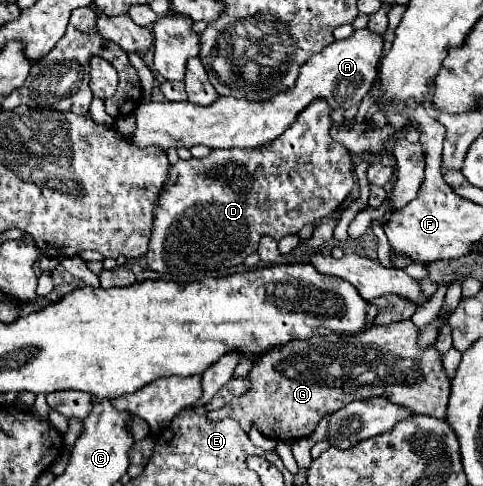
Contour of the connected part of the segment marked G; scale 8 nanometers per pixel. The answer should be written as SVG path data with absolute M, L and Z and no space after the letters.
M399 321L399 323L389 323L389 325L373 325L371 329L357 335L331 333L331 335L313 337L307 341L289 341L289 345L283 345L281 349L273 349L265 353L247 375L247 379L251 381L251 387L241 397L225 405L223 409L207 413L207 419L217 421L223 417L231 417L239 421L245 433L249 433L255 427L265 437L287 441L287 443L309 437L325 415L339 411L351 401L365 401L369 397L385 397L387 401L393 401L395 405L403 405L411 409L413 413L443 419L447 411L451 383L445 375L445 369L441 365L441 355L437 353L437 349L429 347L421 351L417 347L417 335L419 335L419 329L413 325L413 321Z

